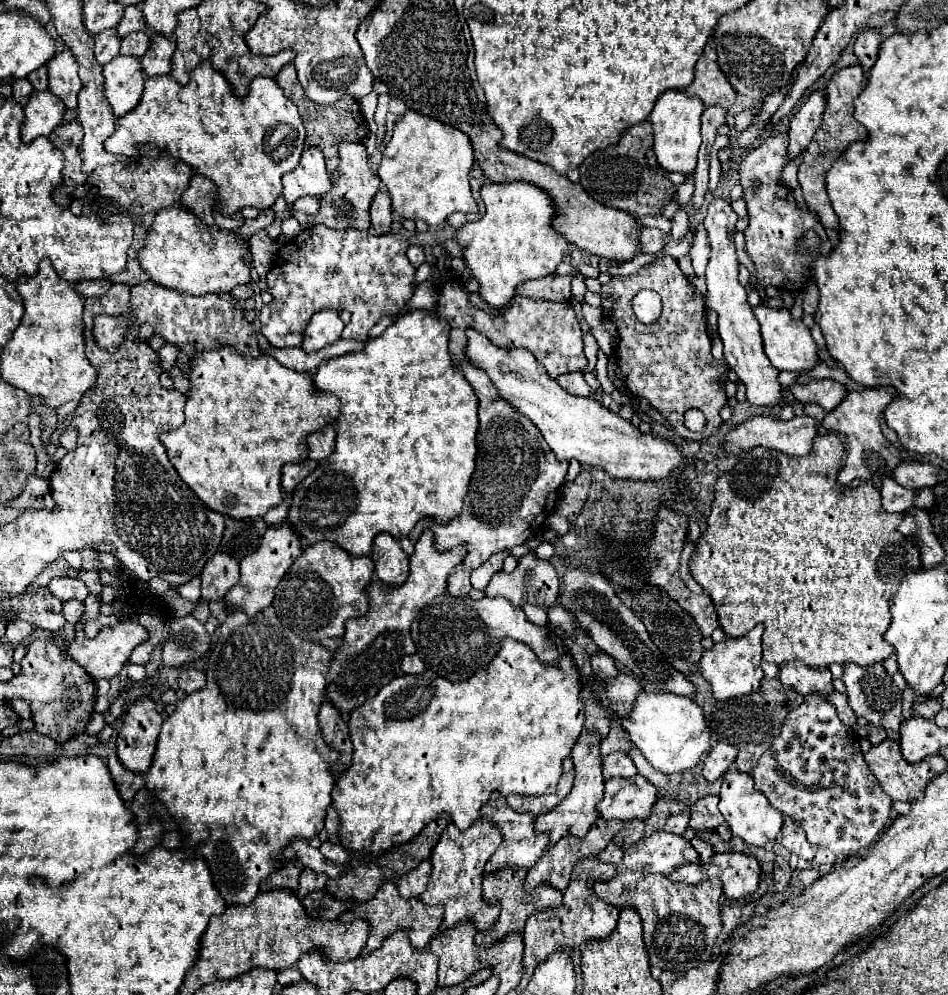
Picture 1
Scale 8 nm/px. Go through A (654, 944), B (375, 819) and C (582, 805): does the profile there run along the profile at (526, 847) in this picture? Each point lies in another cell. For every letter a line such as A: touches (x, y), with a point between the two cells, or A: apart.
A: apart
B: touches (489, 800)
C: touches (539, 834)

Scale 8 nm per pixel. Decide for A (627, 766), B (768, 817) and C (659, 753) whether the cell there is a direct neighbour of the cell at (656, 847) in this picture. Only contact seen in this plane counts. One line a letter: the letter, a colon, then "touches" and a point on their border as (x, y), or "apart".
A: apart
B: apart
C: apart

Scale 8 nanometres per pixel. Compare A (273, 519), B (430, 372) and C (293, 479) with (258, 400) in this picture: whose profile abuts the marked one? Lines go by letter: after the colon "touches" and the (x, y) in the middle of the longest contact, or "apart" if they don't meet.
A: touches (273, 507)
B: touches (331, 393)
C: touches (283, 466)

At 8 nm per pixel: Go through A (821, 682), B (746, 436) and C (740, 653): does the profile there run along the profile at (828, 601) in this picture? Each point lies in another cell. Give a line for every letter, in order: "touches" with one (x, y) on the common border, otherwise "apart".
A: touches (803, 663)
B: touches (777, 451)
C: touches (748, 631)

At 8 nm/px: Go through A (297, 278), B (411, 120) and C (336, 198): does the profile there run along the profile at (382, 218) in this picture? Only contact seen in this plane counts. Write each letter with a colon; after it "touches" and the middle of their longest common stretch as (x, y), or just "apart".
A: touches (379, 234)
B: touches (390, 199)
C: touches (369, 211)

